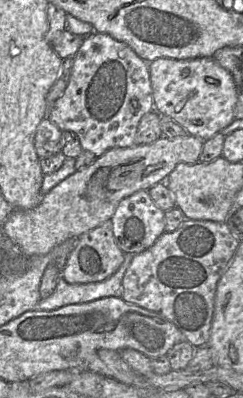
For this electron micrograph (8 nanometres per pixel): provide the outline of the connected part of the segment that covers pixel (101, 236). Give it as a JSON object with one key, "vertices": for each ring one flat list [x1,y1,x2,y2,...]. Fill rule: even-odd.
{"vertices":[[109,220,75,240,61,277,69,284,100,282,114,274,123,261,124,253,116,245]]}

